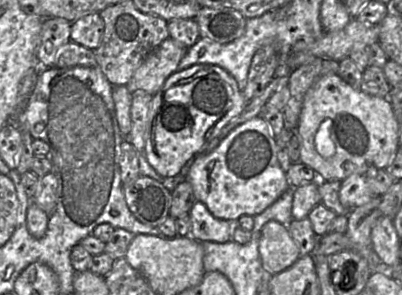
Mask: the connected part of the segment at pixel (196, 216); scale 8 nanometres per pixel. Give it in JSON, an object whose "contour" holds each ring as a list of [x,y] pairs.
{"contour":[[[195,202],[189,211],[191,219],[191,237],[199,242],[212,241],[226,243],[231,240],[237,221],[227,221],[214,217],[206,205]]]}

